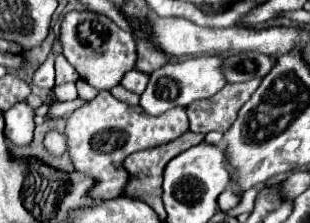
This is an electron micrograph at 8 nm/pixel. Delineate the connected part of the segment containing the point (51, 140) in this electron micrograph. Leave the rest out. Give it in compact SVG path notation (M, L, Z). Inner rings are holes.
M49 130L49 132L45 134L43 144L45 144L47 152L49 152L51 156L55 156L55 158L63 156L63 152L65 152L65 148L67 148L67 146L65 146L65 136L63 136L61 132L57 132L57 130Z

